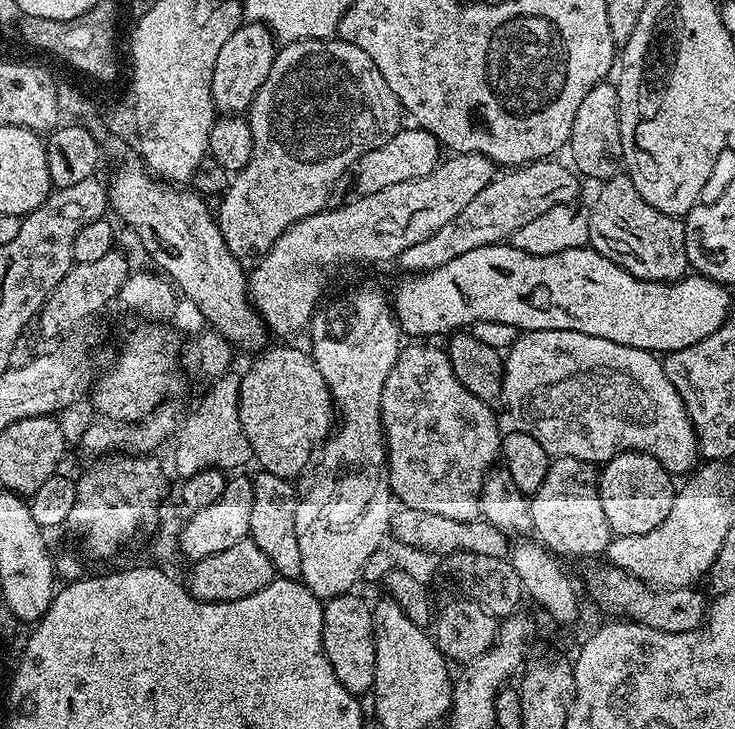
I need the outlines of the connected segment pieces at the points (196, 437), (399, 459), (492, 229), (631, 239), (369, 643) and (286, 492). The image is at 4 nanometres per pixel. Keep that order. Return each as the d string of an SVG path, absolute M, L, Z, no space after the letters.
M229 370L215 377L209 383L212 385L209 386L208 393L201 398L200 405L179 425L178 435L175 437L176 453L172 456L177 477L183 478L207 468L240 470L247 460L253 459L252 447L238 418L240 376L234 372Z
M412 342L405 345L395 360L394 366L387 375L382 390L382 402L380 403L380 418L384 426L385 448L388 451L388 481L395 499L404 508L418 510L419 512L436 514L438 517L450 518L452 521L472 521L481 515L480 498L484 490L484 483L491 470L495 467L501 455L502 432L498 430L496 418L491 410L492 406L479 399L472 391L462 386L454 374L453 364L449 360L447 351L443 347L430 346L428 342Z
M552 158L534 160L531 164L516 166L493 176L455 218L446 222L446 226L434 230L434 234L430 234L426 242L418 242L418 246L410 246L410 250L403 252L398 257L398 264L408 268L404 270L412 274L426 272L470 250L507 241L518 230L522 230L526 222L534 222L534 218L538 218L546 210L559 204L573 203L580 192L581 181L571 167L563 168L562 165L555 164L556 162Z
M617 174L599 185L600 193L596 196L588 214L588 244L594 250L601 252L610 262L622 266L638 280L652 280L658 284L679 282L689 275L690 265L686 254L686 234L684 233L683 219L667 216L642 198L634 186L634 182L627 174Z
M357 594L335 596L324 604L324 653L338 674L338 682L346 686L353 696L363 697L363 692L371 693L376 687L376 631L372 625L372 608Z
M263 470L251 477L254 500L250 506L249 537L270 558L276 576L285 580L300 580L302 574L302 553L298 551L298 534L294 530L298 492L292 489L291 479L270 474Z

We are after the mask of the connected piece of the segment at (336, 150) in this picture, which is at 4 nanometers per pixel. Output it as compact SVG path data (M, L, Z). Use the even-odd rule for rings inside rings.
M339 38L330 40L295 40L279 49L270 66L270 74L256 92L246 119L252 131L250 162L231 177L219 201L218 223L222 238L234 255L259 258L270 251L274 242L292 224L333 203L332 195L344 175L370 150L382 146L402 127L402 109L394 90L386 86L382 70L374 66L366 50L358 50Z

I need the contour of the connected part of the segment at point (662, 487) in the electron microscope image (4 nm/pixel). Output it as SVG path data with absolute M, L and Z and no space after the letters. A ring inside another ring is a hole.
M623 452L599 469L600 497L606 522L616 536L650 534L654 526L666 522L666 514L674 506L677 485L672 485L673 473L667 472L650 454L645 452Z

